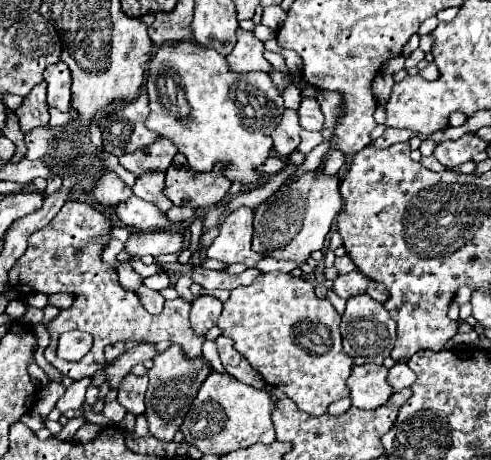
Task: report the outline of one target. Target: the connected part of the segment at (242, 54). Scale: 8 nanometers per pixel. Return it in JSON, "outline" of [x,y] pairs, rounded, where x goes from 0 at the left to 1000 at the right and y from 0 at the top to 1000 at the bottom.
{"outline":[[[491,61],[483,65],[483,96],[470,122],[462,122],[462,135],[479,157],[515,157],[515,152],[552,157],[556,152],[556,143],[536,122],[536,91],[523,87],[515,70],[499,70]]]}

